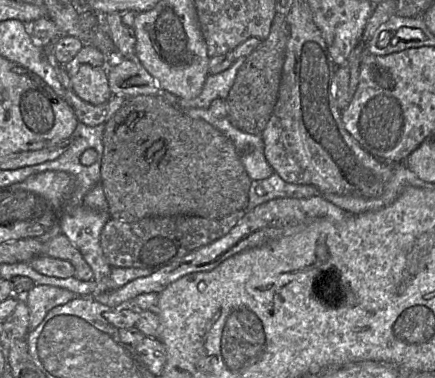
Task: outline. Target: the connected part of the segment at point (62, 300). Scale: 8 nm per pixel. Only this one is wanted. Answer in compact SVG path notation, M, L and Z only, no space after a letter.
M35 285L24 297L29 308L29 331L36 329L54 307L64 305L78 295L49 285Z

